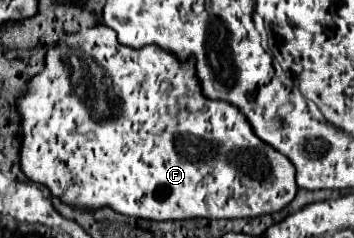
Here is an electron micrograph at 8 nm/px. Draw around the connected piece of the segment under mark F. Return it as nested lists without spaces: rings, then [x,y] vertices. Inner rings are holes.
[[[98,25],[92,29],[82,29],[74,35],[62,35],[58,39],[58,45],[48,51],[46,55],[46,69],[28,81],[26,95],[18,101],[18,113],[22,113],[22,149],[20,149],[20,165],[22,171],[36,183],[44,183],[52,195],[60,197],[64,203],[72,207],[88,207],[98,209],[102,205],[110,205],[114,211],[122,215],[142,217],[142,219],[154,219],[154,221],[176,221],[176,219],[194,219],[194,217],[206,217],[206,219],[236,219],[236,217],[260,217],[266,213],[280,211],[286,207],[296,191],[296,171],[288,157],[266,145],[262,139],[254,137],[254,131],[250,125],[246,125],[242,113],[234,109],[232,105],[226,105],[222,101],[206,101],[198,89],[198,79],[194,77],[194,67],[190,61],[178,61],[176,57],[170,57],[170,53],[162,53],[162,49],[144,47],[140,51],[126,49],[124,45],[118,45],[116,33],[110,31],[106,25]],[[246,197],[244,205],[238,205],[238,199]]]

